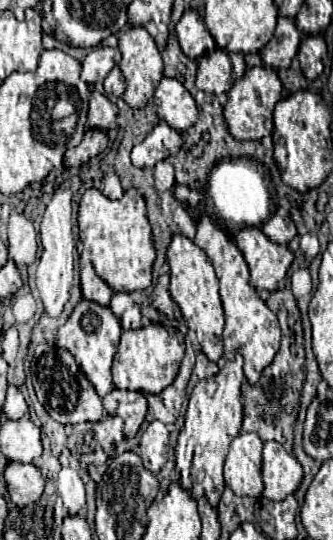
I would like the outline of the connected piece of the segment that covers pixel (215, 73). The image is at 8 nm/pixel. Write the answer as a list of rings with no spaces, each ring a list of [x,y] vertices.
[[[217,48],[211,54],[205,54],[197,62],[197,82],[199,90],[223,94],[233,84],[233,64],[225,50]]]

